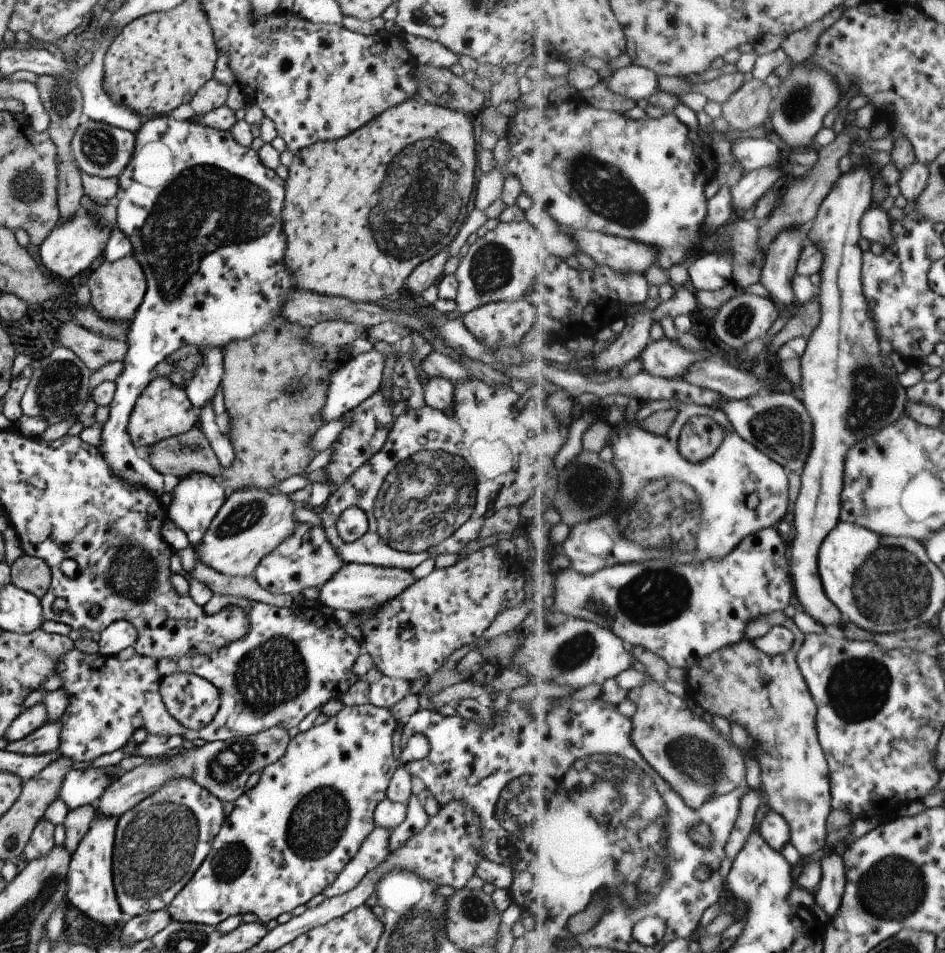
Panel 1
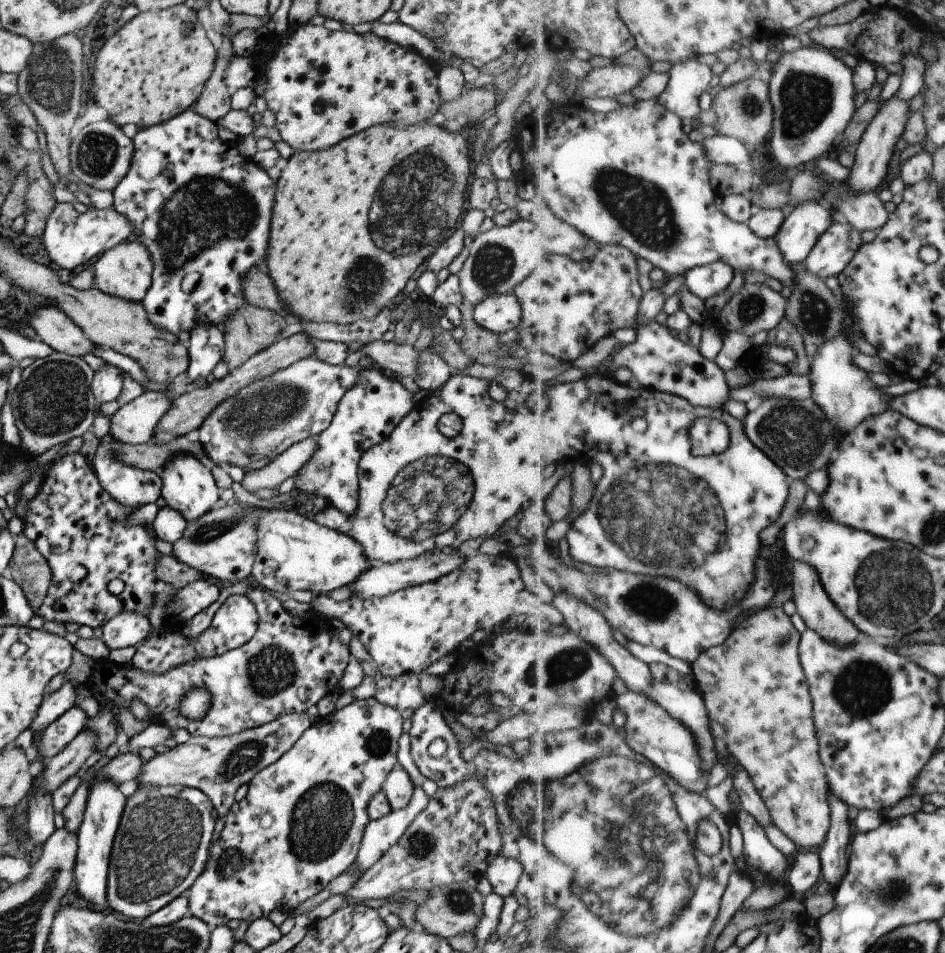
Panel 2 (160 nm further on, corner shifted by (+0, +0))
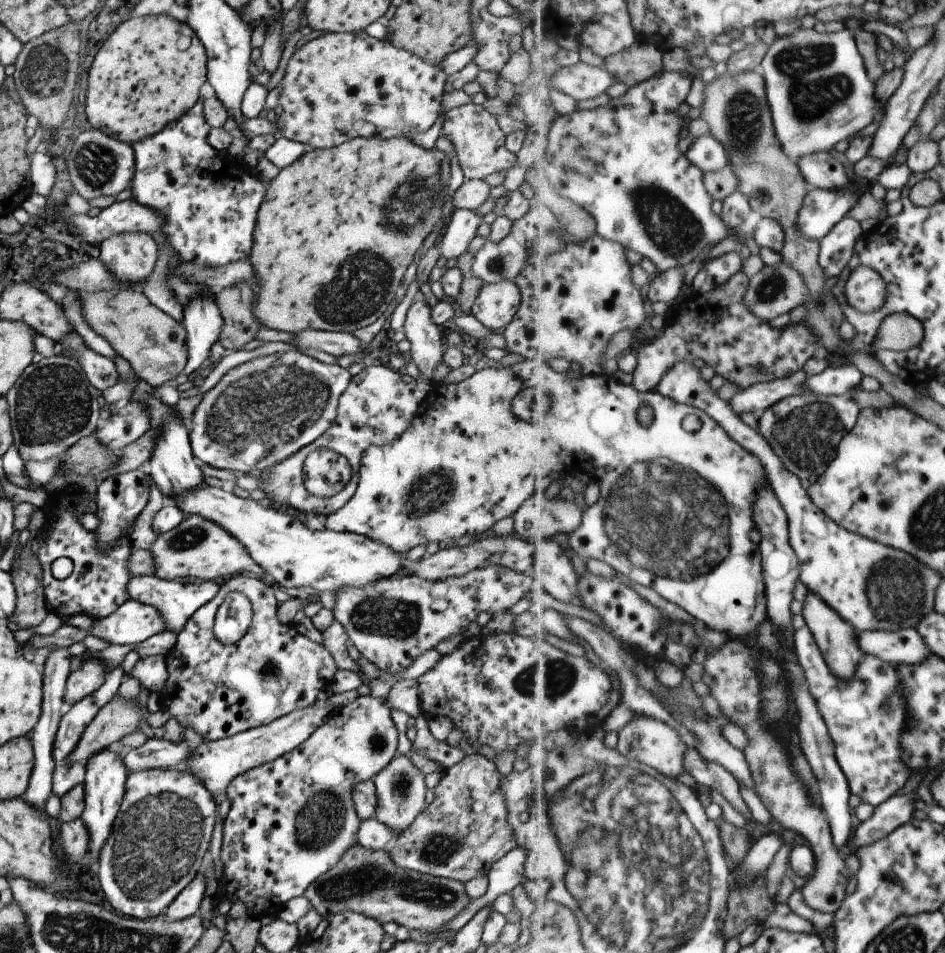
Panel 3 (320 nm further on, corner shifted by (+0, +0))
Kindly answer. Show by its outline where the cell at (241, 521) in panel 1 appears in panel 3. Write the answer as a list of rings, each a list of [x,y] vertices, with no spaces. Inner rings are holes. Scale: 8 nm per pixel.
[[[198,515],[183,518],[179,526],[173,530],[157,535],[148,550],[155,564],[153,575],[161,580],[177,582],[218,580],[219,583],[224,583],[233,576],[242,575],[242,572],[259,579],[265,578],[263,570],[253,563],[247,552],[244,552],[245,548],[239,540],[227,534],[221,526],[216,526],[215,522],[209,522]]]

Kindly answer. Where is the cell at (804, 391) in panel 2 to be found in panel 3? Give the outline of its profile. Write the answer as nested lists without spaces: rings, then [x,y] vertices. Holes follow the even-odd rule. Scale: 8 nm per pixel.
[[[844,364],[838,367],[828,367],[821,374],[808,375],[803,382],[805,393],[817,395],[846,394],[860,386],[865,376],[855,365]]]

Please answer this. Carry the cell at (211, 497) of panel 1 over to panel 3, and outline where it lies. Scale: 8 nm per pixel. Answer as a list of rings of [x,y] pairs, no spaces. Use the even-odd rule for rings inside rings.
[[[117,355],[112,361],[119,375],[119,381],[134,382],[129,400],[142,405],[146,409],[150,428],[157,434],[154,440],[155,446],[153,446],[153,452],[149,456],[149,471],[147,472],[157,490],[159,490],[165,499],[170,499],[171,496],[179,496],[183,492],[189,492],[189,490],[195,490],[197,486],[201,486],[205,476],[203,476],[199,468],[198,461],[191,453],[188,433],[185,431],[185,426],[181,421],[182,418],[176,415],[176,412],[172,409],[173,406],[159,401],[159,397],[157,397],[155,389],[151,385],[136,378],[132,368],[124,358]]]

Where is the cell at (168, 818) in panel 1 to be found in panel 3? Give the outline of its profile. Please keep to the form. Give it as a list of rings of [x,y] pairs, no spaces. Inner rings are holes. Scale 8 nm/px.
[[[173,769],[131,772],[125,779],[125,792],[111,832],[97,858],[97,880],[109,904],[125,917],[143,920],[165,913],[167,906],[187,886],[207,857],[214,828],[216,804],[205,786],[193,776]]]

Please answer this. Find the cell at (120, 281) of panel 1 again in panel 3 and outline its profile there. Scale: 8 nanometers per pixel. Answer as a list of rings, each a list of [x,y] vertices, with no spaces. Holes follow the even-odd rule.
[[[134,232],[109,235],[104,241],[97,244],[99,260],[111,272],[116,281],[127,283],[131,286],[141,284],[152,272],[158,254],[155,241],[149,233]]]

